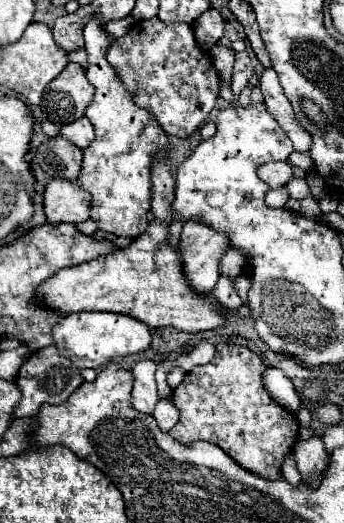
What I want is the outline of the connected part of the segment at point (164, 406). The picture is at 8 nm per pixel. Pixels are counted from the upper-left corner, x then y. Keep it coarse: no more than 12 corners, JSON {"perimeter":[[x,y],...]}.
{"perimeter":[[170,398],[156,404],[154,418],[168,430],[178,422],[178,408]]}

